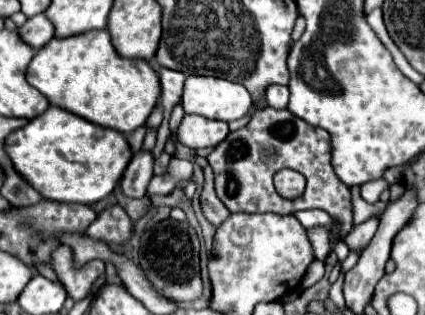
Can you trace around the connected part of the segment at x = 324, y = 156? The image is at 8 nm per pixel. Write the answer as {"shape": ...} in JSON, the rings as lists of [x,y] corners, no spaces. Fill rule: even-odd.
{"shape":[[[263,107],[251,115],[251,121],[231,131],[225,141],[221,141],[213,153],[207,157],[215,173],[215,191],[217,197],[225,203],[231,213],[295,213],[299,209],[323,209],[331,217],[341,221],[341,233],[351,231],[351,193],[343,185],[331,163],[329,163],[329,133],[319,127],[309,127],[303,119],[297,119],[287,109]],[[283,169],[295,169],[307,179],[305,197],[285,199],[273,187],[273,175]]]}

